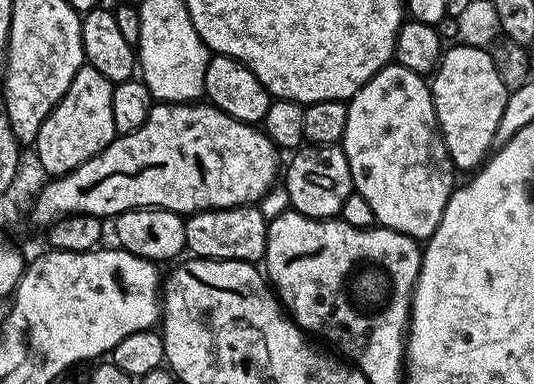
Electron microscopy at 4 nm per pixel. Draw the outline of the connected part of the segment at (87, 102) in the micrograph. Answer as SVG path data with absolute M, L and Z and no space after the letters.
M83 65L75 73L67 93L55 105L47 121L43 121L37 134L37 163L46 171L46 176L66 175L79 169L83 161L91 161L91 157L117 138L115 116L111 114L113 88L114 84L94 67Z

